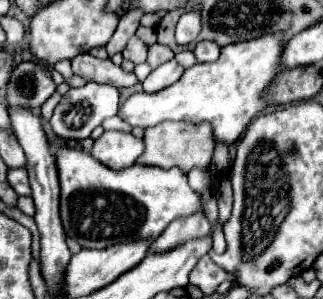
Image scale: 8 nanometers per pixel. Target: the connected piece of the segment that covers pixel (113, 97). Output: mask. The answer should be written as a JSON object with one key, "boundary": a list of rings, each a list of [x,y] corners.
{"boundary":[[[88,82],[82,88],[70,88],[70,92],[62,96],[60,104],[54,108],[50,126],[54,134],[58,134],[64,140],[84,140],[84,138],[90,138],[96,126],[100,126],[106,118],[114,114],[118,114],[118,90],[108,84]]]}

